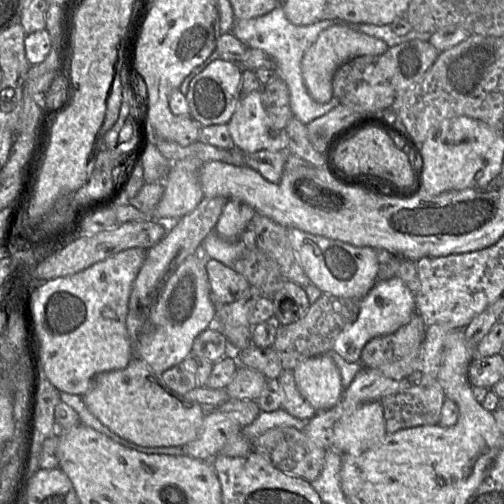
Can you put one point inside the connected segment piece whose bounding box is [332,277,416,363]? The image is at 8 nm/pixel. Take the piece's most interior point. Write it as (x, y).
(389, 305)

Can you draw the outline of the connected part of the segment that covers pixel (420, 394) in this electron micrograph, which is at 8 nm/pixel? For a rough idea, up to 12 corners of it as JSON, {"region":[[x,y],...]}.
{"region":[[438,382],[382,398],[386,434],[438,425]]}

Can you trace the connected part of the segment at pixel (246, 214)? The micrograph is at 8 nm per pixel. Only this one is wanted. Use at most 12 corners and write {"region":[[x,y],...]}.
{"region":[[228,200],[214,230],[240,238],[255,214],[251,206]]}

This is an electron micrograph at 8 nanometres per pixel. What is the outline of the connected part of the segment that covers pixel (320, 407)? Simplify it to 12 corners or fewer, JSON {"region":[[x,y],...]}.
{"region":[[329,355],[308,358],[293,373],[317,412],[342,398]]}

